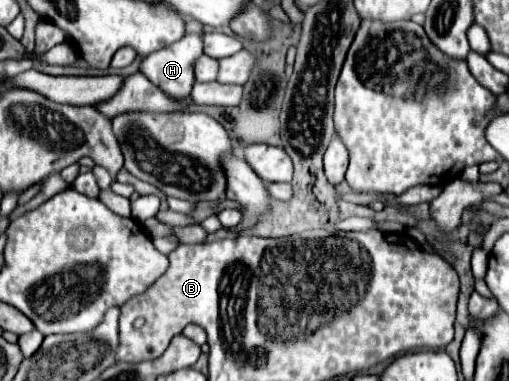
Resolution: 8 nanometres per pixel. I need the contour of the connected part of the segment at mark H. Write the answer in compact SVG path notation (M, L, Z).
M185 35L181 41L151 53L141 63L141 73L169 97L189 97L195 83L193 61L203 55L201 35Z

